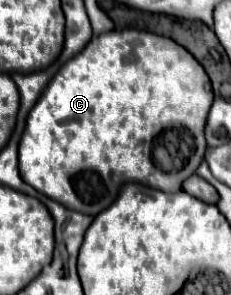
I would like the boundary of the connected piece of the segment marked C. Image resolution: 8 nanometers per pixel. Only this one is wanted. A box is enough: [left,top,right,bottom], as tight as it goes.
[19,29,213,215]

